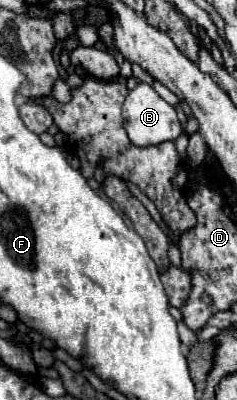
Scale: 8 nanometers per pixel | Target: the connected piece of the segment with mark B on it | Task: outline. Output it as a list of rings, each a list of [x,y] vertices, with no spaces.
[[[138,83],[136,89],[132,89],[124,101],[124,127],[130,137],[130,141],[138,147],[148,147],[148,145],[158,145],[162,141],[176,141],[182,135],[182,123],[178,121],[176,109],[166,103],[148,83]]]

